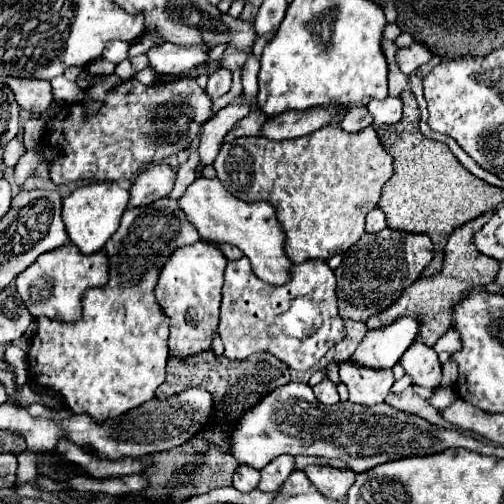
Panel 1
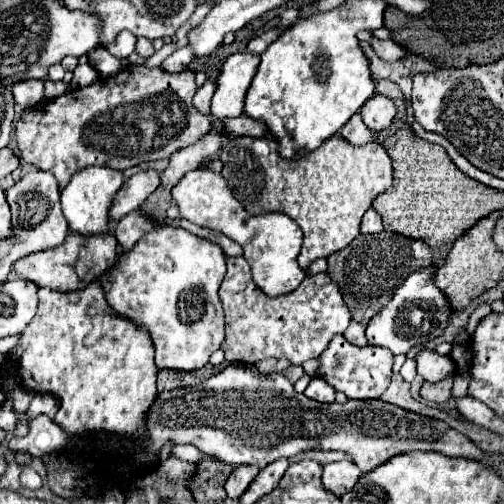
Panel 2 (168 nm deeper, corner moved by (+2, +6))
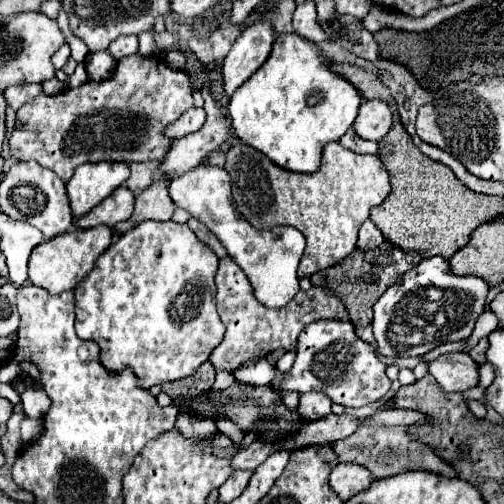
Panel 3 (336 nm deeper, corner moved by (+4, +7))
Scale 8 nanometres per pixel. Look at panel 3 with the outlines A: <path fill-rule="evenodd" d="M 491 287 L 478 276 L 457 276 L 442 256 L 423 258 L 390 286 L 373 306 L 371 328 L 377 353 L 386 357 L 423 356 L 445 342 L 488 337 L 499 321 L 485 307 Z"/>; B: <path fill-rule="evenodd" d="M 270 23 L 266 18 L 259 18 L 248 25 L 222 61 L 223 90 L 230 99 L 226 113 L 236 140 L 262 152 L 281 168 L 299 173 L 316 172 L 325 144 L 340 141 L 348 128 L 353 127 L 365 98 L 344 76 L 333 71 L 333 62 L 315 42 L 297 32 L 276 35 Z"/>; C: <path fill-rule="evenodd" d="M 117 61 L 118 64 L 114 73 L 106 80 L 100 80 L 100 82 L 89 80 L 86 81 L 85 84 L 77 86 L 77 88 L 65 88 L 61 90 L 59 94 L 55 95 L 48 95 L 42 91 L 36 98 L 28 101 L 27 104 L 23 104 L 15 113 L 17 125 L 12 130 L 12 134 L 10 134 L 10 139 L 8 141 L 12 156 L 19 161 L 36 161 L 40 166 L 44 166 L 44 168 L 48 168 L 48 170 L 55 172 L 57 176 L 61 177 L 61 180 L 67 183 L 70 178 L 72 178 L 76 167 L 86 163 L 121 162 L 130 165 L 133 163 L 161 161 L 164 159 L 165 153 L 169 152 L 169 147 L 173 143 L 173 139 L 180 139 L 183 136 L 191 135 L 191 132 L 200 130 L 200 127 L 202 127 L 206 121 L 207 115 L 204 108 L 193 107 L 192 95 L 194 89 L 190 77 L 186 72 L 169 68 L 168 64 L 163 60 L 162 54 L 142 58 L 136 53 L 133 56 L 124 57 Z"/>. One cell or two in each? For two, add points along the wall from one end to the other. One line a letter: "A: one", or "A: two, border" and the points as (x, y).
A: two, border (486, 308), (476, 319), (469, 337)
B: two, border (275, 34), (269, 54), (261, 66), (230, 98)
C: two, border (192, 107), (188, 107), (164, 130), (172, 139)

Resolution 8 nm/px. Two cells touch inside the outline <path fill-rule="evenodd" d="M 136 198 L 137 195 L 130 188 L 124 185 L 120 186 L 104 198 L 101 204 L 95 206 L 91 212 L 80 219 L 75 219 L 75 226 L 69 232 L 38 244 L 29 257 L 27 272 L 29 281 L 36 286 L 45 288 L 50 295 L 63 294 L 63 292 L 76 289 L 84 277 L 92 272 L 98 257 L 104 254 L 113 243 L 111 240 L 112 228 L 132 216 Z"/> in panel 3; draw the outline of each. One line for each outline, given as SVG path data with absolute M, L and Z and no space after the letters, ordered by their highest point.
M120 186L104 198L101 204L95 206L91 212L80 219L75 219L75 226L82 229L100 225L109 226L109 228L116 227L116 224L132 216L136 198L137 195L130 188Z
M100 225L94 228L82 229L74 226L69 232L59 234L52 240L43 241L36 246L29 257L29 281L48 291L50 295L63 294L73 291L76 286L88 276L94 269L98 257L108 248L112 242L112 228Z

